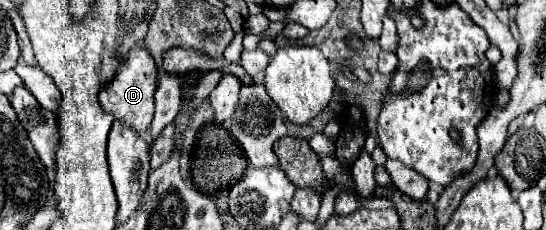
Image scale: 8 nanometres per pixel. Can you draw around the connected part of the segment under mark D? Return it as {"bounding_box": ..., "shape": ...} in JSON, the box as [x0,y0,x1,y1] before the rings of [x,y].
{"bounding_box":[98,46,158,134],"shape":[[[136,46],[130,50],[128,58],[120,64],[116,78],[108,84],[106,90],[100,92],[98,98],[100,98],[104,112],[108,112],[116,120],[132,126],[132,130],[136,130],[138,134],[144,134],[152,122],[152,116],[154,116],[156,82],[158,82],[158,70],[156,70],[154,58],[142,46]]]}

